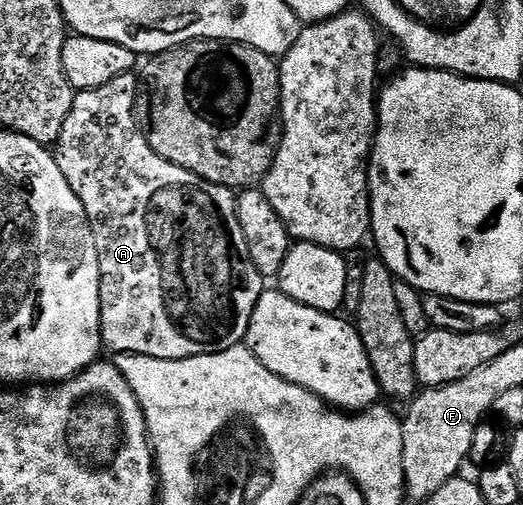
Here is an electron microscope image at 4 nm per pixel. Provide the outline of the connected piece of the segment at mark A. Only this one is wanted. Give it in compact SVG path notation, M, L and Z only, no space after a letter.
M134 73L121 75L108 81L108 85L100 85L91 91L77 92L56 144L60 173L64 173L68 185L72 185L76 197L80 197L96 237L96 253L100 257L102 342L107 352L120 355L143 355L157 359L187 359L197 355L215 355L229 347L237 347L245 340L250 318L256 309L256 301L260 301L264 290L264 276L258 272L256 265L252 265L252 257L244 241L244 229L240 229L235 192L224 185L209 183L208 180L180 165L172 165L172 161L164 161L164 157L160 157L160 153L152 149L147 132L138 131L138 119L134 116L134 98L138 95L140 79L136 76Z

